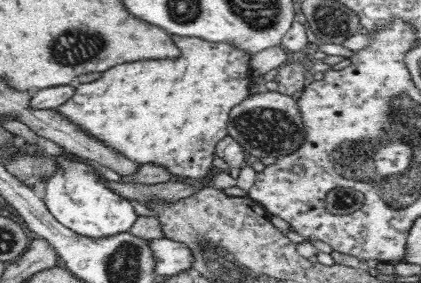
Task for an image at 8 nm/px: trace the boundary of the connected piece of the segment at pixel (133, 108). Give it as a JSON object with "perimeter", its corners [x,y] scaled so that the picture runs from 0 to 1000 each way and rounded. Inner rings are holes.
{"perimeter":[[[401,120],[401,127],[413,148],[413,159],[425,173],[423,198],[385,208],[335,208],[283,223],[278,233],[259,237],[259,247],[242,254],[242,265],[238,265],[228,286],[195,297],[183,293],[181,336],[159,364],[152,364],[152,371],[140,375],[133,392],[147,399],[147,406],[176,428],[183,442],[195,445],[195,452],[209,463],[221,484],[247,498],[254,512],[261,512],[261,519],[271,519],[273,534],[285,534],[314,569],[333,572],[333,583],[344,576],[380,580],[380,587],[394,587],[399,608],[409,608],[416,633],[456,625],[456,633],[482,636],[513,601],[504,583],[504,565],[508,558],[506,551],[513,548],[511,534],[518,498],[542,481],[542,473],[537,473],[537,452],[546,392],[594,339],[591,304],[599,283],[599,261],[591,247],[591,216],[596,194],[594,184],[575,177],[565,170],[561,155],[546,155],[546,148],[506,148],[473,134],[470,127],[456,131],[418,120]]]}

